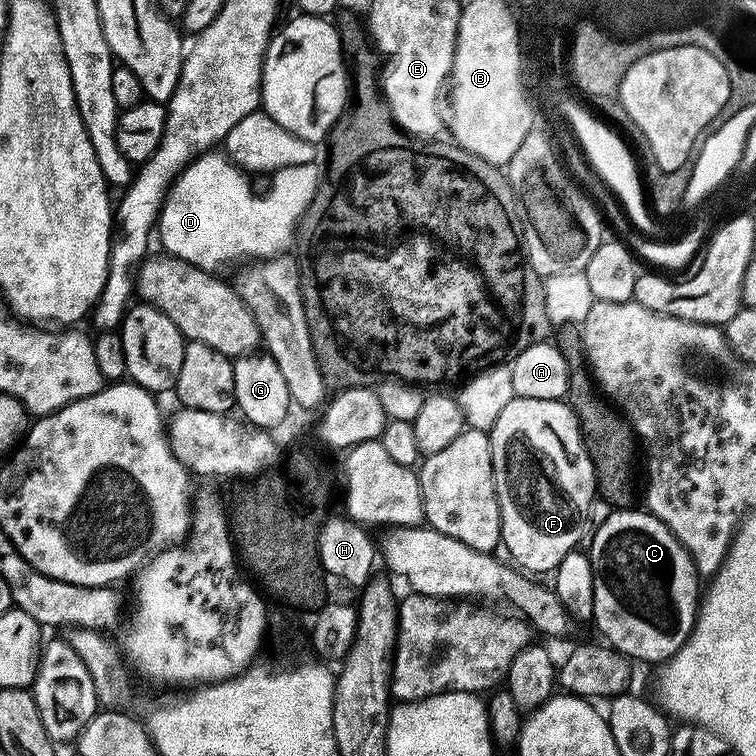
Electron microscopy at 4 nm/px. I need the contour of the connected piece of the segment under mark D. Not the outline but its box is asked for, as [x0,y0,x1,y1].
[158,150,300,270]

